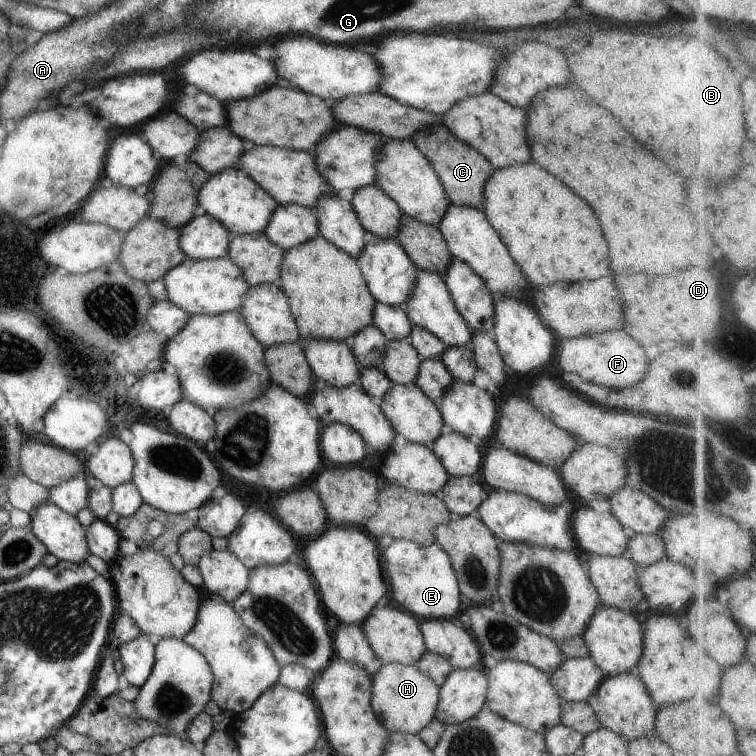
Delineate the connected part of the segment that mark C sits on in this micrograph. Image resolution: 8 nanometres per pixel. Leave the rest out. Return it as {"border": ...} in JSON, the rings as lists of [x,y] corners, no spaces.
{"border":[[[444,122],[420,128],[412,136],[412,140],[418,150],[430,160],[430,164],[432,164],[448,198],[451,200],[451,204],[464,204],[464,206],[482,209],[484,206],[484,184],[488,182],[488,176],[494,170],[485,156],[482,156],[480,152],[464,141],[458,140],[446,128]]]}

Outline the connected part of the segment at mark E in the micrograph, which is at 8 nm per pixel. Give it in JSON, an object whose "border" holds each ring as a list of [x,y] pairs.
{"border":[[[393,539],[394,542],[382,552],[381,564],[383,578],[389,587],[388,600],[395,606],[413,614],[420,621],[423,619],[452,619],[461,615],[466,601],[461,596],[459,582],[447,552],[444,552],[444,549],[436,542],[424,546],[418,545],[412,540]]]}

